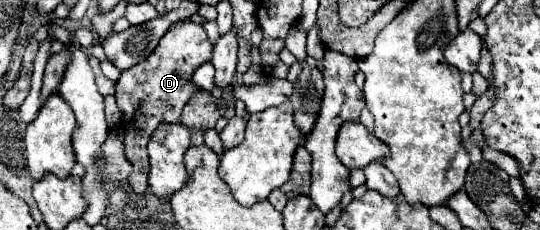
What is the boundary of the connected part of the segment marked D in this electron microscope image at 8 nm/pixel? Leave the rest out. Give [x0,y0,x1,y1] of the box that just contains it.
[116,20,212,194]

